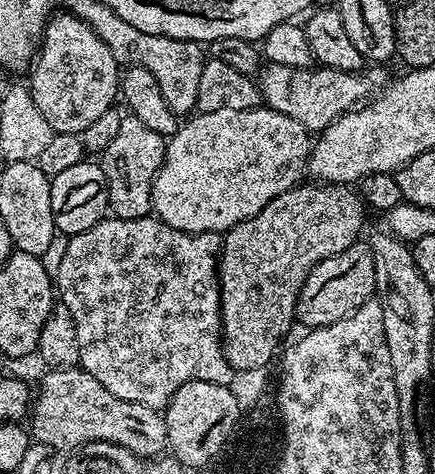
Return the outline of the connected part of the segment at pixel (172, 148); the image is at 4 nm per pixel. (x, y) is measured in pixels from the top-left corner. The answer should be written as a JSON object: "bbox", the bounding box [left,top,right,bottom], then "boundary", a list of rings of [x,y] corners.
{"bbox":[152,106,311,233],"boundary":[[[267,106],[253,107],[251,110],[216,110],[215,113],[199,113],[195,119],[190,118],[190,123],[182,122],[178,126],[177,132],[168,140],[165,148],[165,160],[159,169],[159,173],[153,179],[153,205],[152,210],[155,212],[156,218],[161,222],[171,225],[180,231],[209,232],[215,231],[223,233],[234,227],[239,221],[245,220],[249,216],[259,213],[271,200],[278,196],[279,193],[289,191],[290,188],[296,186],[302,179],[303,172],[308,166],[308,158],[311,150],[311,135],[306,128],[295,121],[294,118],[287,117],[286,114],[273,111]]]}

